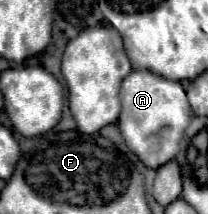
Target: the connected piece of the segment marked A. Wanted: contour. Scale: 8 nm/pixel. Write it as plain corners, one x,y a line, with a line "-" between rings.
134,70
128,78
124,78
120,98
122,114
118,118
118,128
126,146
148,168
160,168
162,164
170,162
178,154
186,126
192,118
192,110
182,84
166,80
148,70

